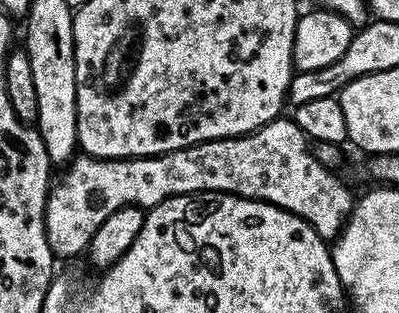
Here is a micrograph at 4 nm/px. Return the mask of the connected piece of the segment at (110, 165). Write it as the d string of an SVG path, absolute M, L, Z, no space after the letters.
M280 116L265 124L253 134L242 134L236 138L222 138L199 142L173 152L165 152L148 158L88 158L76 156L71 159L63 175L47 192L47 207L43 223L49 240L49 248L56 259L75 258L91 245L93 236L113 212L123 206L150 208L161 204L166 198L182 194L236 194L239 198L253 198L257 202L268 202L282 210L293 212L305 220L324 240L338 238L339 231L351 214L352 187L334 169L319 164L310 152L311 142L301 128L290 117Z

